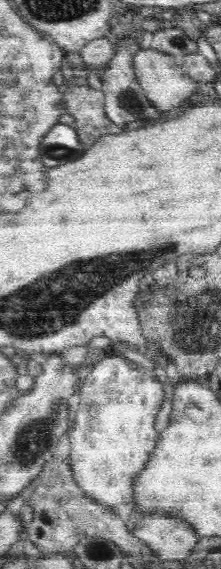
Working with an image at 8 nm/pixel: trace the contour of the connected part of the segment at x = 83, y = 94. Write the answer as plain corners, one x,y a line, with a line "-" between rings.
72,86
64,92
67,112
75,121
72,128
76,130
84,149
90,149
106,134
122,133
126,127
115,124
105,112
104,94
90,86

